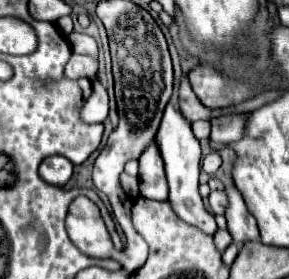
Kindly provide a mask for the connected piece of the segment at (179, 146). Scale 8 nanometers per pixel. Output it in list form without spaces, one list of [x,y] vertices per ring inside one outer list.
[[[168,104],[160,130],[156,134],[156,144],[158,144],[158,152],[164,160],[164,168],[166,168],[166,178],[168,178],[168,186],[170,186],[170,198],[168,202],[172,204],[174,212],[188,224],[200,228],[206,234],[214,234],[216,232],[216,222],[214,216],[210,212],[204,210],[204,202],[198,194],[198,176],[200,176],[200,142],[196,140],[196,136],[192,134],[192,126],[190,122],[184,118],[184,114]]]

